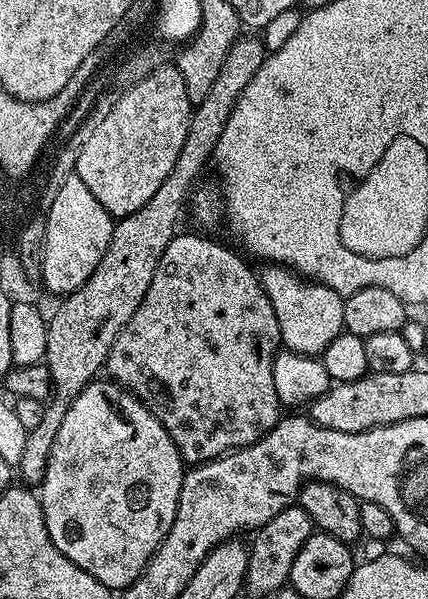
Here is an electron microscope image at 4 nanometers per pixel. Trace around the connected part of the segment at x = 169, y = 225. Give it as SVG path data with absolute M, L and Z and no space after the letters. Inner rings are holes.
M262 37L236 38L229 48L229 56L225 56L225 64L221 64L221 72L217 72L217 80L213 80L213 88L209 88L205 100L197 103L191 111L189 132L185 132L181 156L177 156L173 172L165 176L165 184L161 184L161 188L157 188L152 198L146 204L141 204L141 208L137 208L137 212L115 222L109 248L105 248L101 264L93 268L93 276L89 276L89 280L85 280L81 288L66 295L60 301L63 303L56 308L55 315L50 315L45 365L51 373L52 391L45 402L44 416L36 427L26 431L22 439L25 452L21 452L17 474L24 478L24 483L42 483L45 468L49 464L49 452L53 448L57 428L61 428L61 420L65 420L65 412L71 407L75 397L98 375L95 373L98 370L100 373L106 367L113 340L121 336L121 328L129 324L129 316L137 312L137 304L145 300L145 292L149 292L149 284L153 284L153 272L157 272L157 264L161 264L161 256L169 240L175 238L175 225L178 224L183 210L185 214L185 207L193 190L191 181L202 170L203 161L212 157L217 140L245 90L245 84L249 84L249 80L257 76L257 68L261 68L268 53Z

